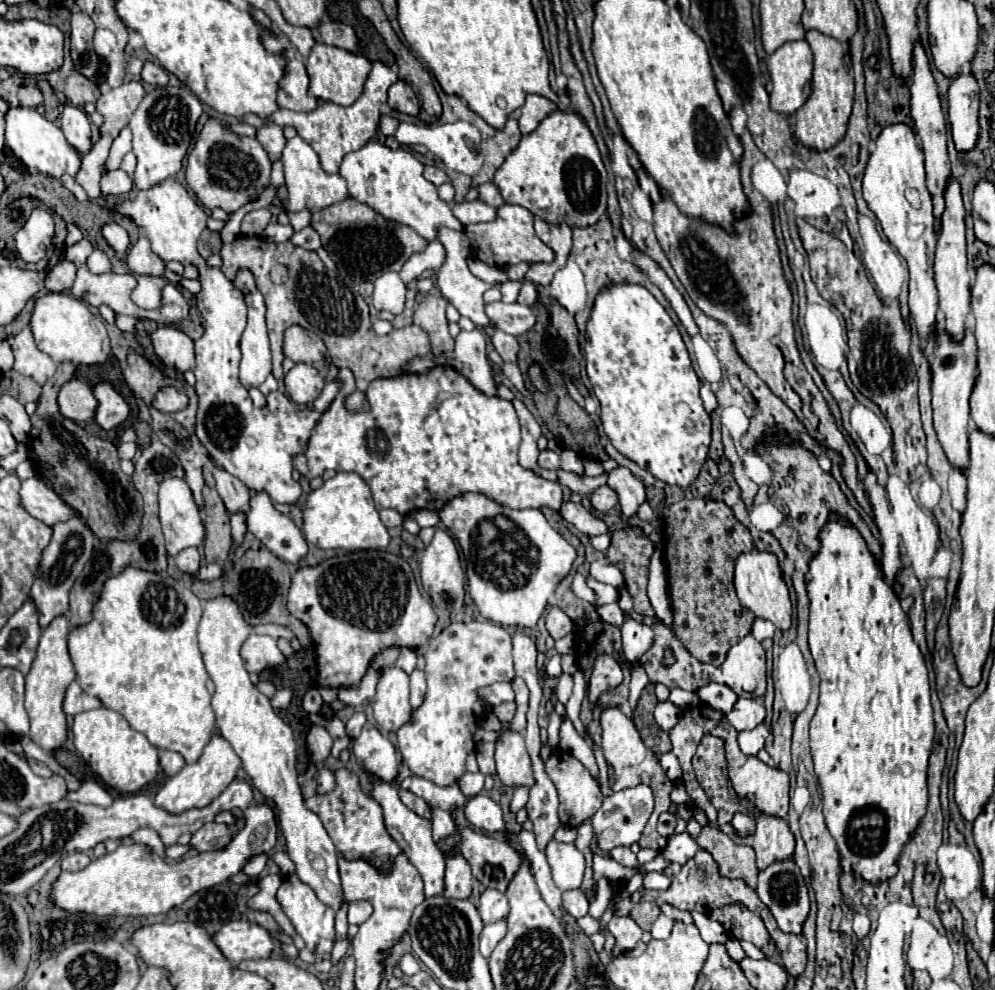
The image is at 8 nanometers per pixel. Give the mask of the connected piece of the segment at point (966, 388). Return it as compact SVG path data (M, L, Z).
M967 329L965 339L961 343L953 343L947 333L937 331L935 335L935 349L931 355L931 367L933 367L933 419L935 419L935 431L939 437L939 443L949 459L949 463L965 471L969 465L969 441L967 441L967 429L969 429L969 397L975 385L975 375L979 375L977 369L977 351L975 351L975 337Z

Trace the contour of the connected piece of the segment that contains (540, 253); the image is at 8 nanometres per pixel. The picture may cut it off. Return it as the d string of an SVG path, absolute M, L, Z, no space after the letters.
M501 205L497 211L497 219L491 223L475 223L467 225L465 233L471 241L471 253L491 267L505 267L521 261L553 261L553 251L535 235L533 229L533 213L521 205Z

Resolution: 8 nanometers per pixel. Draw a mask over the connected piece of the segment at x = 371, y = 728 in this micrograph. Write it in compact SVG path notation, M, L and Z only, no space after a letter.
M367 723L363 727L359 739L353 741L353 753L371 775L379 777L385 783L391 783L395 779L399 767L395 747L385 735L379 733L375 725Z

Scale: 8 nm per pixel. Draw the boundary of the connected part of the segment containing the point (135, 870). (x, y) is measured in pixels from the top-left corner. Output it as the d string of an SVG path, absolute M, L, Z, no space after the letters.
M251 805L245 811L245 827L233 837L233 841L227 845L227 849L223 851L209 851L209 853L197 853L195 857L185 857L181 861L175 863L167 863L163 861L159 855L155 855L153 851L149 853L143 845L135 843L135 845L119 845L113 853L105 853L103 857L91 861L83 871L77 873L69 873L69 871L61 871L59 877L55 879L53 887L51 887L51 895L49 901L59 907L61 911L67 913L89 913L89 915L121 915L121 917L147 917L147 915L159 915L159 913L167 913L169 909L185 903L193 893L203 891L207 887L213 887L217 883L227 881L231 875L237 875L245 861L253 855L259 853L267 853L273 849L277 841L277 823L275 823L275 815L273 809L269 805Z

